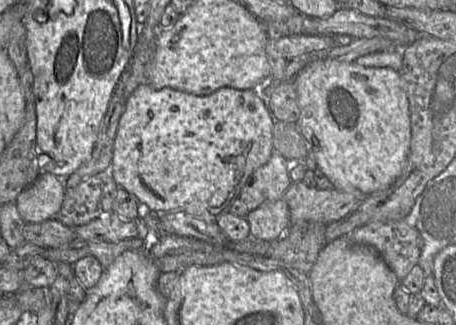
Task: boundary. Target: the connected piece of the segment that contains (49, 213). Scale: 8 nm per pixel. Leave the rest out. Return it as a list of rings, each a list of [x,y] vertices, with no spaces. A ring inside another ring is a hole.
[[[49,173],[41,175],[16,199],[17,211],[25,224],[56,219],[65,196],[63,181]]]

